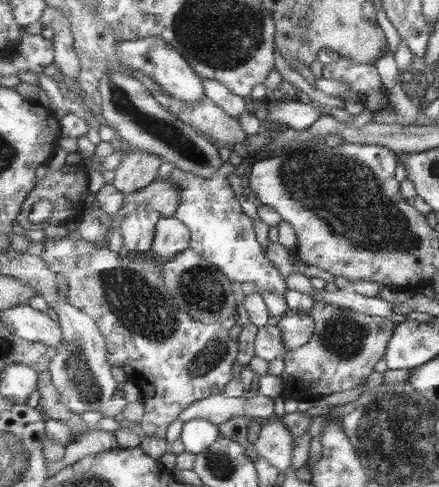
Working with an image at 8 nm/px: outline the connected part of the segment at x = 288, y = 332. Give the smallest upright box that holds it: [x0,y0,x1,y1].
[277,309,316,352]

